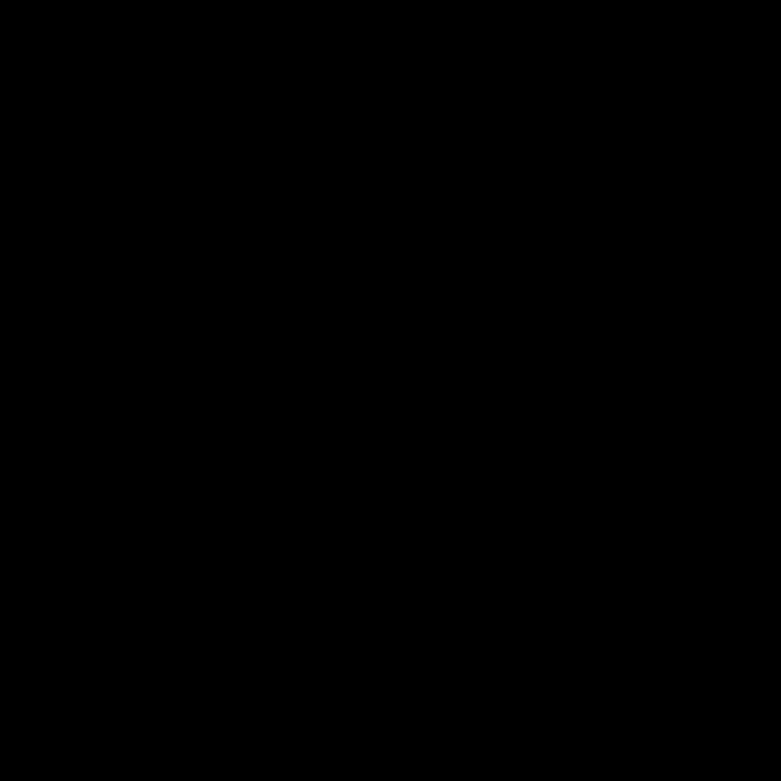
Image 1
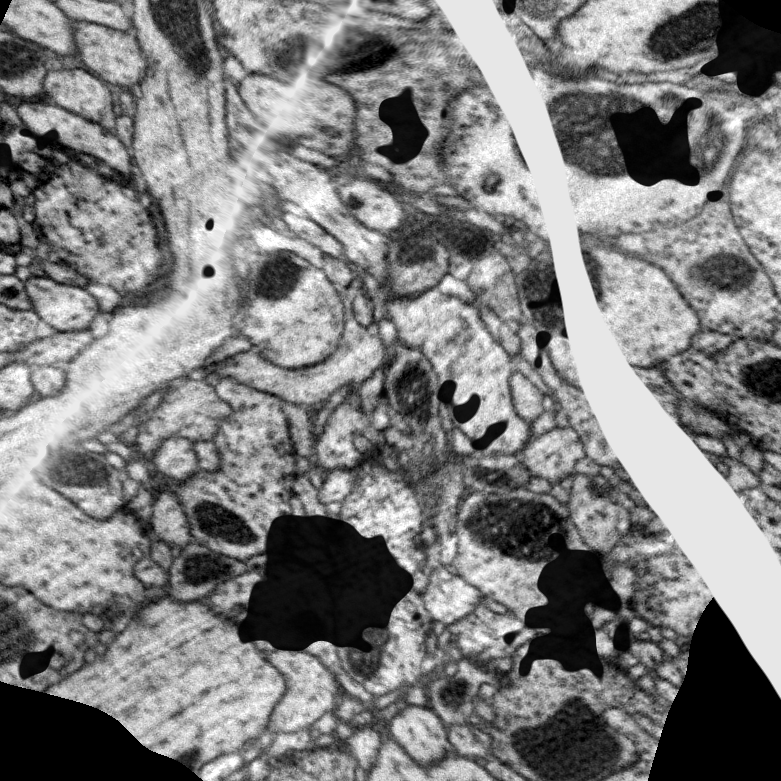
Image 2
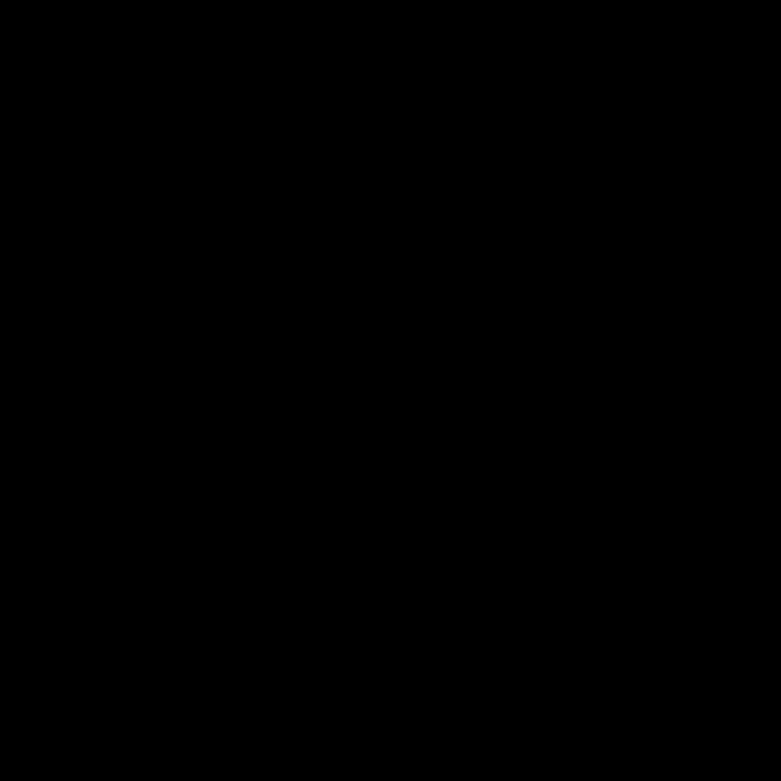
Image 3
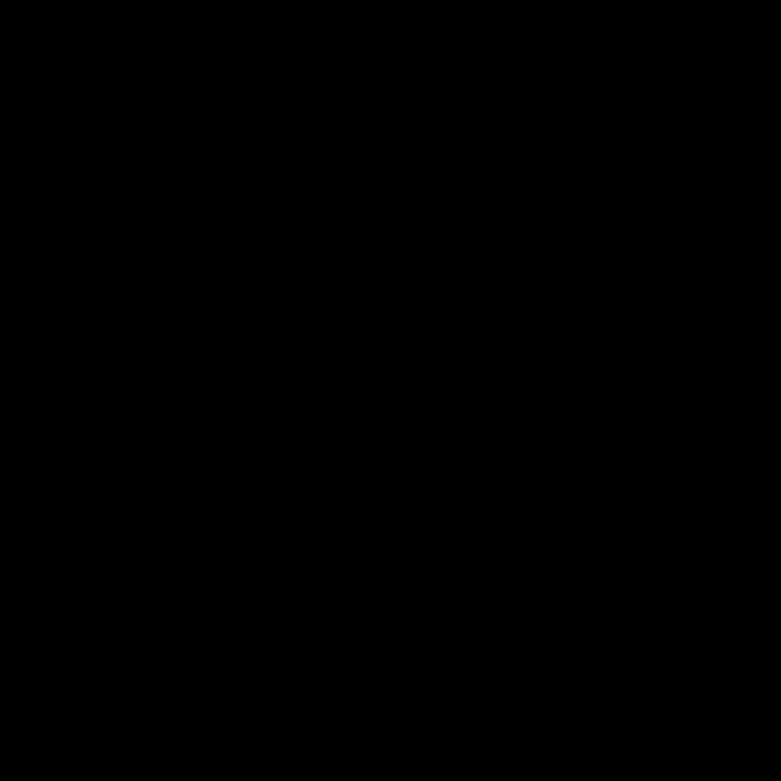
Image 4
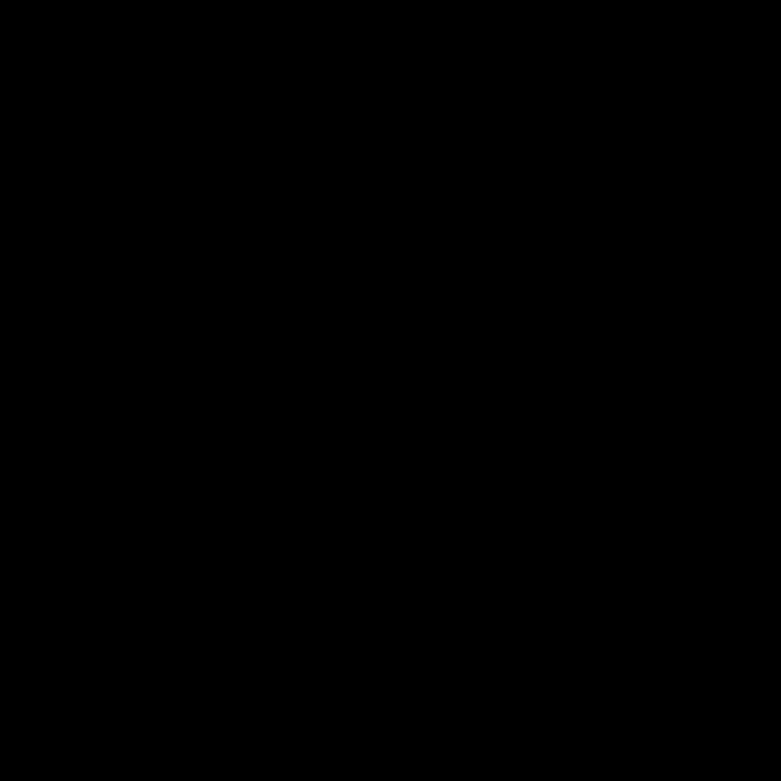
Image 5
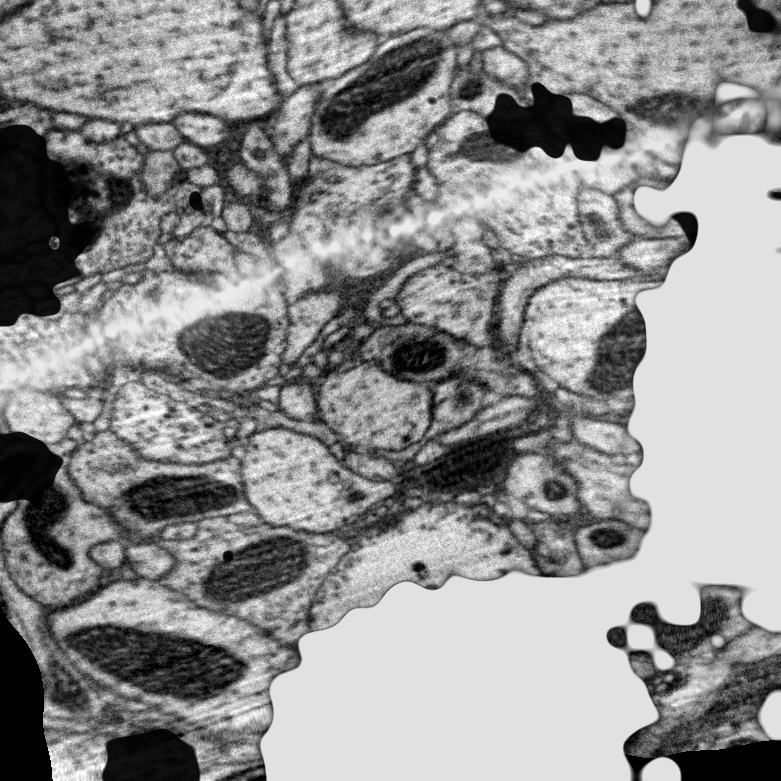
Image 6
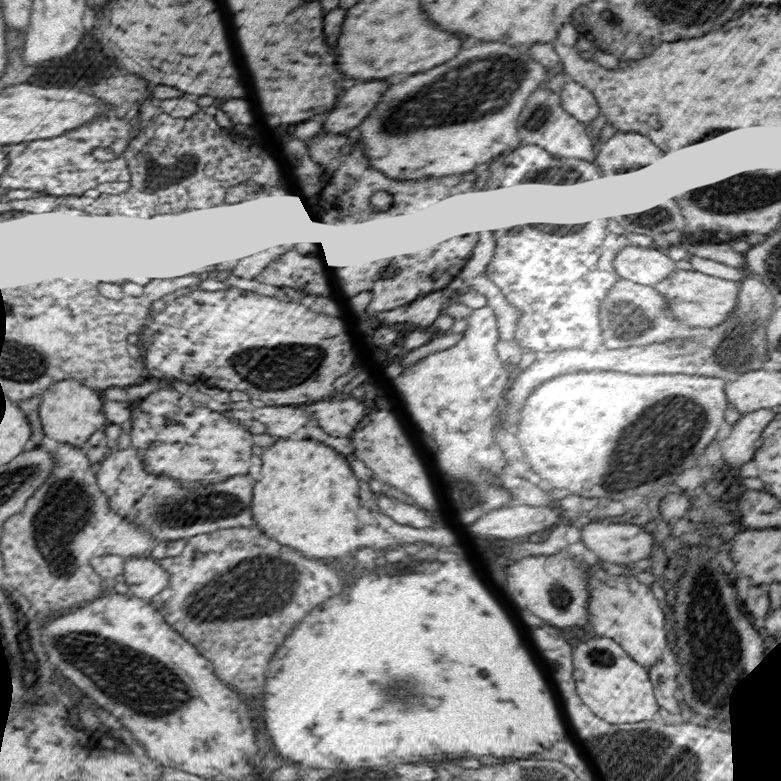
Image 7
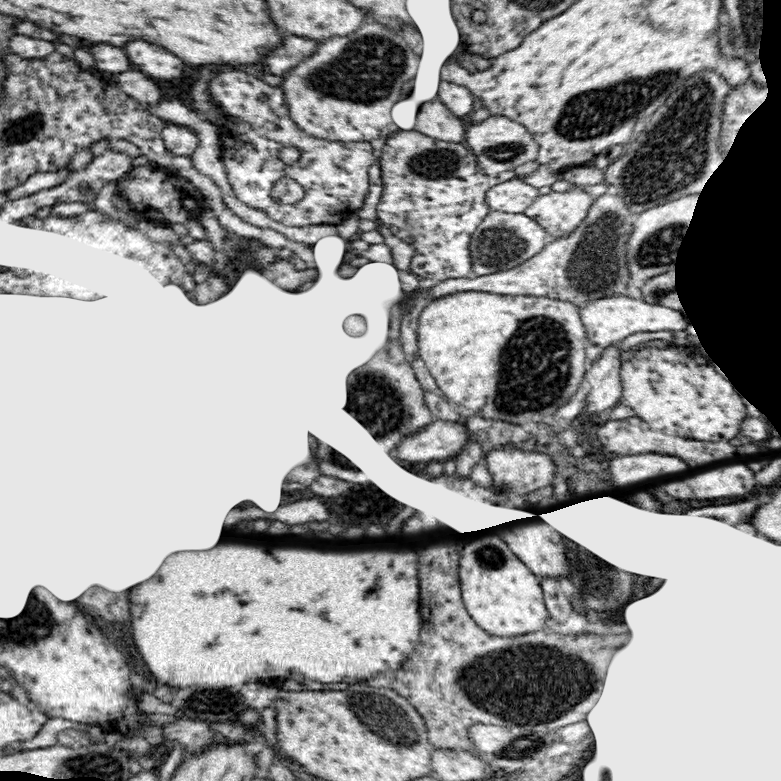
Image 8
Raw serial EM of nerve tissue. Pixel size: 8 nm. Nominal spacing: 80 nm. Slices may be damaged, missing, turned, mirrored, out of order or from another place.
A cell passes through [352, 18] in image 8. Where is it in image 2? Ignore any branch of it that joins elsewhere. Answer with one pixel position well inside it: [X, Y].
[313, 687]

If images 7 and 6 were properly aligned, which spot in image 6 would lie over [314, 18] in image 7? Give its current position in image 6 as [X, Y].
[266, 19]

